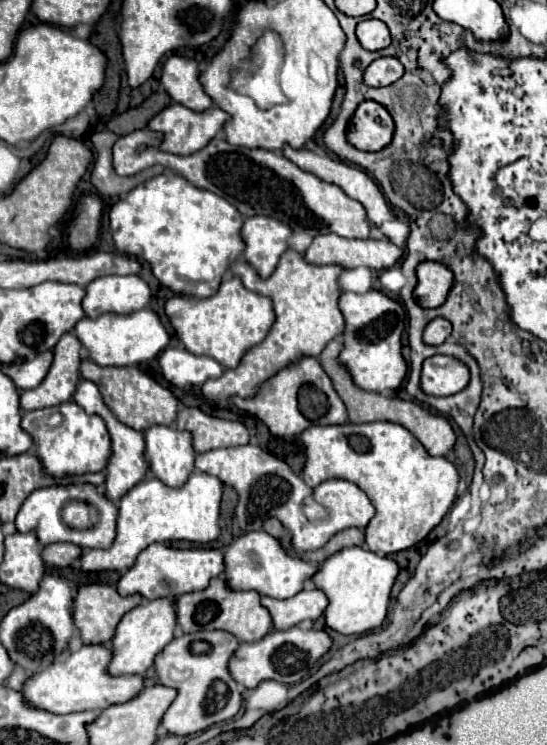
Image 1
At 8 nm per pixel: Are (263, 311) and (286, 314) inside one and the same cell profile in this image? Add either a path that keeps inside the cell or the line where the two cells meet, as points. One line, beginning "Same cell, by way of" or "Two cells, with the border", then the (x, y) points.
Two cells, with the border (269, 332), (270, 327), (273, 327), (275, 319), (273, 301), (270, 301), (270, 298), (262, 297), (262, 294), (256, 293)

